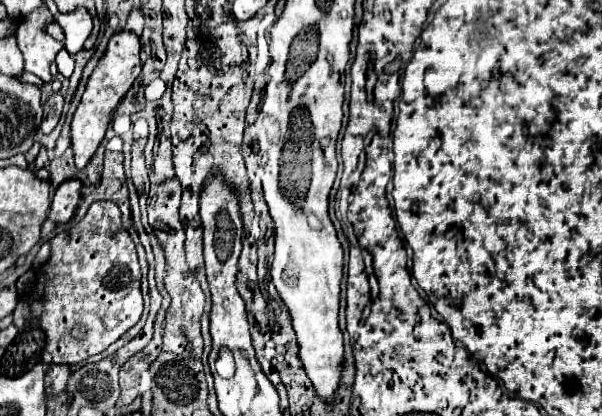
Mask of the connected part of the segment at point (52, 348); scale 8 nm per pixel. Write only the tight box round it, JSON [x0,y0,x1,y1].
[31,200,143,364]

